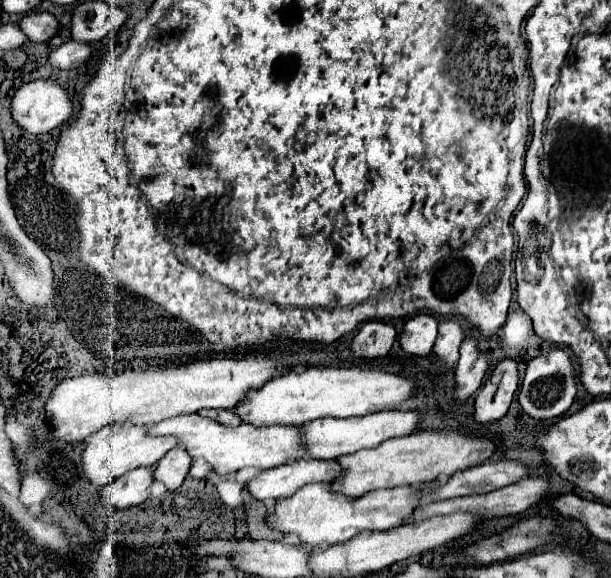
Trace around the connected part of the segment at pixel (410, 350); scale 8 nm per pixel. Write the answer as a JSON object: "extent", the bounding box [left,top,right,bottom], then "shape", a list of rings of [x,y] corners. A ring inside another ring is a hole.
{"extent":[399,314,437,356],"shape":[[[419,314],[405,324],[403,334],[399,336],[399,344],[403,352],[411,356],[427,356],[433,348],[435,338],[437,338],[437,320],[429,314]]]}

